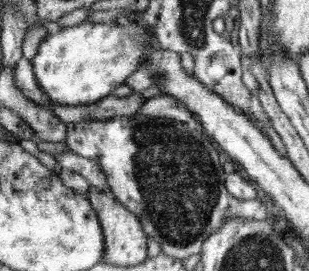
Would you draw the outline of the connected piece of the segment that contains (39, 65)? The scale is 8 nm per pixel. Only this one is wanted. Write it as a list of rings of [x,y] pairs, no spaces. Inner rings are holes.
[[[83,22],[45,36],[30,62],[41,90],[51,102],[65,106],[88,105],[105,99],[117,86],[125,84],[125,79],[142,67],[153,42],[153,36],[136,23],[121,26],[117,22]]]

